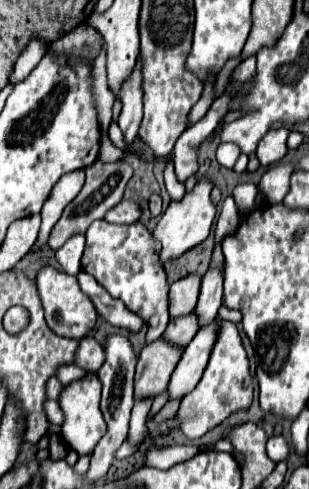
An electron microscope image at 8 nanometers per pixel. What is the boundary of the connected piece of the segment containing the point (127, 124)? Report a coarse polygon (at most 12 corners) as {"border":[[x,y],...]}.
{"border":[[140,62],[120,92],[118,124],[126,146],[142,120]]}

